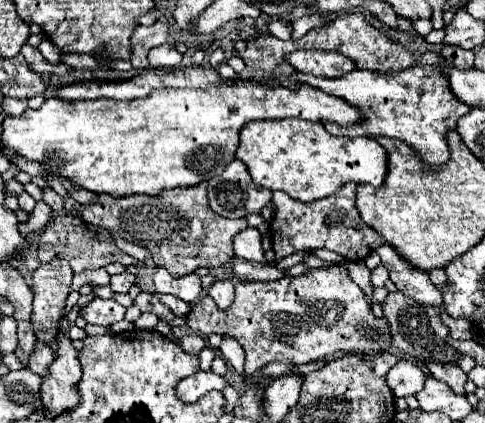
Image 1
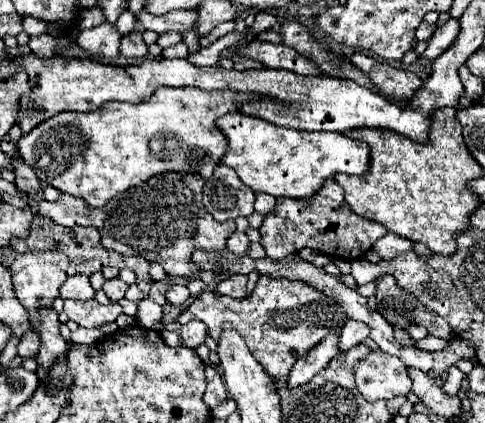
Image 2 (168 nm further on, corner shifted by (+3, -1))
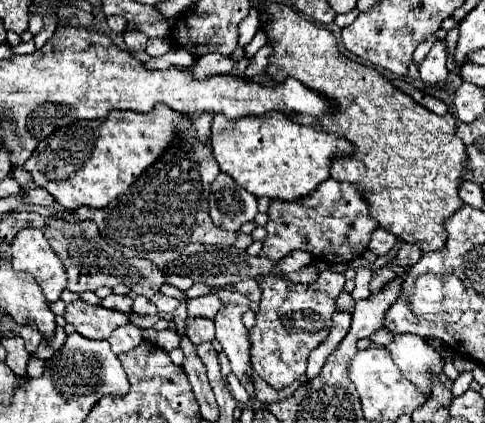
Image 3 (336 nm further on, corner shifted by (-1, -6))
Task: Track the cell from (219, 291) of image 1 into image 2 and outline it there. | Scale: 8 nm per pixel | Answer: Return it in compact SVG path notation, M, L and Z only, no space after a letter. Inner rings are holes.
M234 275L234 277L224 279L222 283L218 283L216 291L222 293L222 295L230 295L230 297L242 299L246 295L246 281L248 281L248 275Z

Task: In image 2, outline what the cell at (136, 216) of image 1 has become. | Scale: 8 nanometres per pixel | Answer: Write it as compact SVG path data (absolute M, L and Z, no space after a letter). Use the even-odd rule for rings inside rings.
M164 173L116 195L102 209L92 209L78 197L60 195L60 199L52 203L40 199L38 213L64 227L92 225L100 231L100 243L104 249L122 255L140 255L152 263L160 263L168 275L190 277L198 271L190 261L192 251L224 249L226 239L236 231L235 221L218 223L214 217L208 217L208 211L202 205L202 187L204 179L198 173Z

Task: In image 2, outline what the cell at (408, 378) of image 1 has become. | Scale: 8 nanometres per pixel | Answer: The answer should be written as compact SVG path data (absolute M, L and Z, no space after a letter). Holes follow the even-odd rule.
M374 349L358 361L354 375L356 387L370 403L388 401L398 395L406 397L412 389L406 365L398 357L392 357L380 349Z

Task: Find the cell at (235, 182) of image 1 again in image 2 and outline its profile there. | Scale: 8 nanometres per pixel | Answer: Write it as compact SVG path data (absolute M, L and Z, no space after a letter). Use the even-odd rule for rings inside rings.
M220 163L204 185L202 203L206 211L222 223L240 215L248 217L254 211L254 191L238 179L234 169Z

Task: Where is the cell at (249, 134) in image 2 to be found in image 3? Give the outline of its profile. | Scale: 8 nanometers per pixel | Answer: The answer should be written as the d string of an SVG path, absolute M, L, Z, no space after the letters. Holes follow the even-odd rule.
M272 114L272 118L240 118L240 122L214 118L210 142L220 170L228 172L246 192L288 202L316 190L316 186L330 176L332 160L340 154L354 152L352 142L346 138L290 122L286 114Z

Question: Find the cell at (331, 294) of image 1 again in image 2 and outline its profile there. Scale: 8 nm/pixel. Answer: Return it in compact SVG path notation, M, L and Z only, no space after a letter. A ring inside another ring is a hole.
M260 275L254 295L244 299L232 299L220 295L216 291L200 293L188 309L184 309L178 317L178 323L186 325L188 321L198 319L208 325L208 335L218 341L220 325L224 321L232 323L238 333L244 337L250 353L254 359L264 367L264 371L278 381L286 381L290 375L292 365L308 353L316 343L320 343L326 335L338 331L346 317L340 307L328 299L324 293L316 291L314 287L302 281L288 281L288 279L274 279Z

